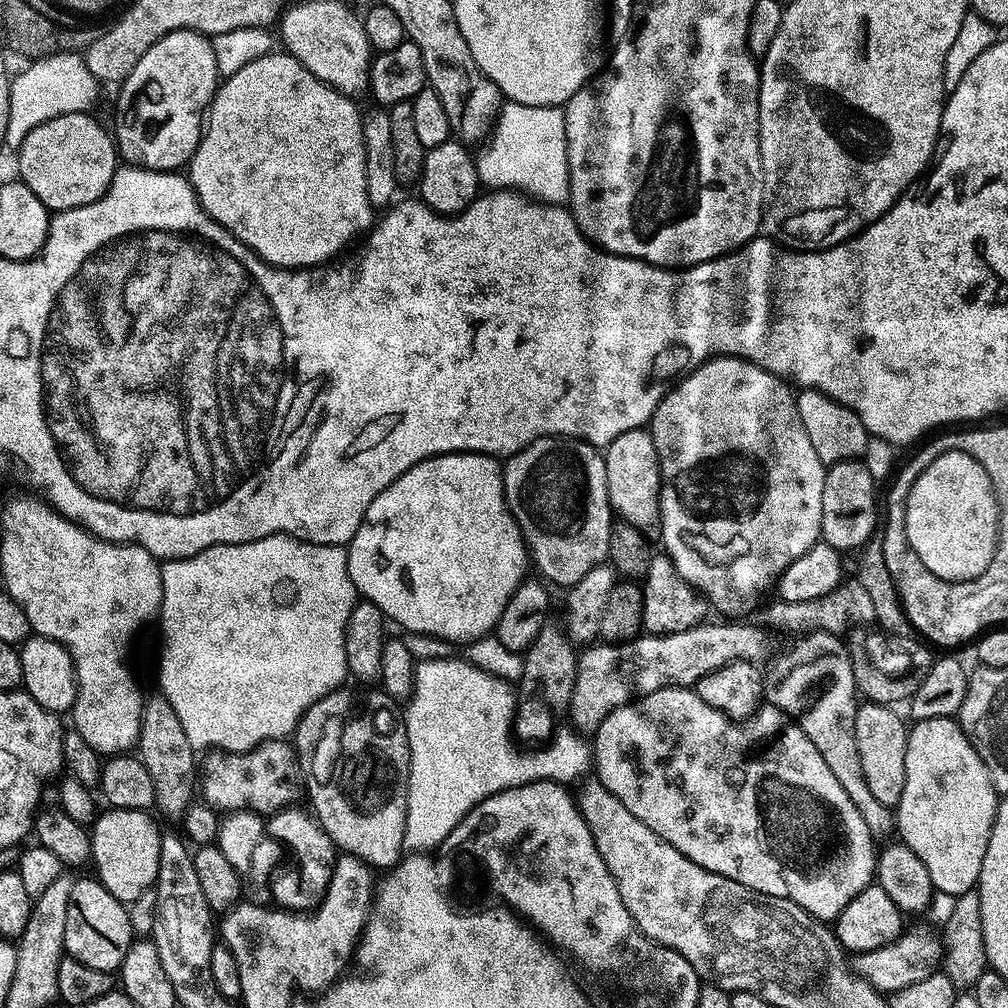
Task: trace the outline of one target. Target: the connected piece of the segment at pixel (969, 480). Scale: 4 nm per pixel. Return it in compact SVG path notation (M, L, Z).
M948 452L942 454L941 457L935 458L926 470L918 476L918 480L914 482L913 489L910 490L909 500L906 502L906 538L909 539L909 546L912 548L918 558L922 558L923 564L928 567L930 574L938 574L938 578L944 580L972 580L978 578L979 575L990 565L990 560L994 558L997 536L999 534L999 506L996 503L995 490L992 488L991 478L988 477L986 470L974 457L970 454L962 452Z

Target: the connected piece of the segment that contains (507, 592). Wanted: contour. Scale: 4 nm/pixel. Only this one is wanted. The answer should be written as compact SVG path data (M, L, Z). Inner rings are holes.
M448 452L445 456L431 456L428 460L418 462L410 470L406 470L406 474L390 482L390 486L386 486L386 490L382 490L382 494L378 494L378 498L370 502L370 510L366 510L362 526L358 526L354 538L346 547L350 578L363 599L378 606L384 617L391 623L393 620L398 627L405 628L405 633L433 636L445 640L450 646L471 644L473 640L480 640L483 636L489 635L495 629L502 610L506 610L506 602L510 602L514 590L518 590L518 586L524 583L530 572L528 545L524 543L524 534L518 522L512 517L504 497L504 473L501 461L495 456L484 456L480 452Z

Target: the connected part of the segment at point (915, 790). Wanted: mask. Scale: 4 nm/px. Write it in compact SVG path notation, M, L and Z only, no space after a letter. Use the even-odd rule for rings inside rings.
M953 717L917 720L911 725L906 746L906 786L894 809L896 832L904 845L922 858L922 866L930 870L930 882L936 892L957 897L979 885L982 858L986 858L997 803L997 790L982 758L976 753L976 746L966 738Z

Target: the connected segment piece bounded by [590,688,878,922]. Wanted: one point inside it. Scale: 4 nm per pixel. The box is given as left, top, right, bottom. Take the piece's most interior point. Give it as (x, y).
(754, 801)

